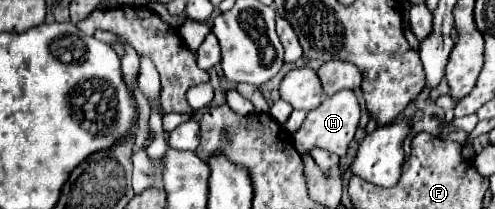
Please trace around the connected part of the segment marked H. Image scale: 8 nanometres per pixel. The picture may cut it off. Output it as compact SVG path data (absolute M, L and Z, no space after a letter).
M340 90L334 96L324 98L324 102L318 108L314 108L306 114L304 124L294 134L294 146L300 154L310 154L312 148L322 148L322 150L334 152L338 156L344 156L348 150L348 144L352 142L354 132L358 128L358 120L360 120L360 106L358 106L356 94L352 90Z

